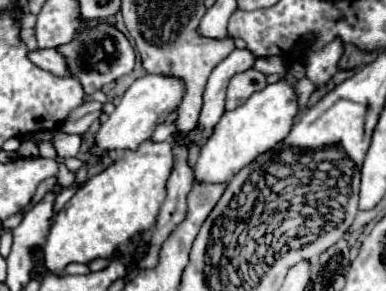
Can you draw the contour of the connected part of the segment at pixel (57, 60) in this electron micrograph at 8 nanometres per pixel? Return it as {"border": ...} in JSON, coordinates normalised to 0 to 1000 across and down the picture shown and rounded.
{"border":[[[96,168],[96,175],[75,175],[70,196],[106,237],[122,237],[142,258],[158,265],[179,265],[179,244],[168,230],[168,203],[142,175],[142,168]]]}

